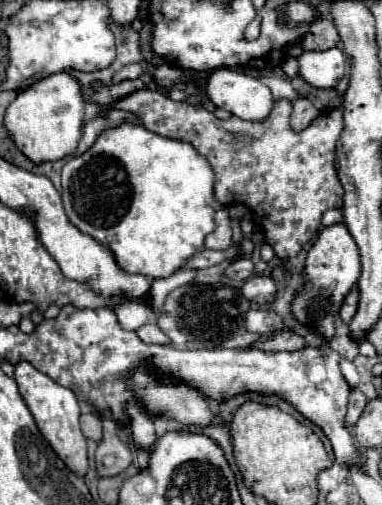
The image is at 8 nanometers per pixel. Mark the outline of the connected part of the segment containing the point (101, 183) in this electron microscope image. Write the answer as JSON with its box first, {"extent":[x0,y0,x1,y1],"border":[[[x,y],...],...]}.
{"extent":[62,123,216,277],"border":[[[120,123],[118,127],[110,127],[106,131],[100,133],[100,137],[96,139],[96,143],[80,157],[72,157],[66,161],[66,165],[62,167],[62,201],[64,201],[64,209],[68,219],[82,231],[92,235],[94,239],[98,239],[100,243],[108,245],[110,251],[114,253],[118,265],[126,271],[126,273],[140,273],[146,277],[168,277],[174,271],[178,271],[184,261],[188,257],[192,257],[202,245],[204,245],[204,237],[214,229],[214,213],[216,213],[216,199],[214,199],[214,171],[210,167],[210,163],[206,161],[206,157],[198,155],[198,151],[188,143],[188,141],[178,141],[178,139],[170,139],[170,137],[162,137],[154,131],[148,131],[142,123]]]}

